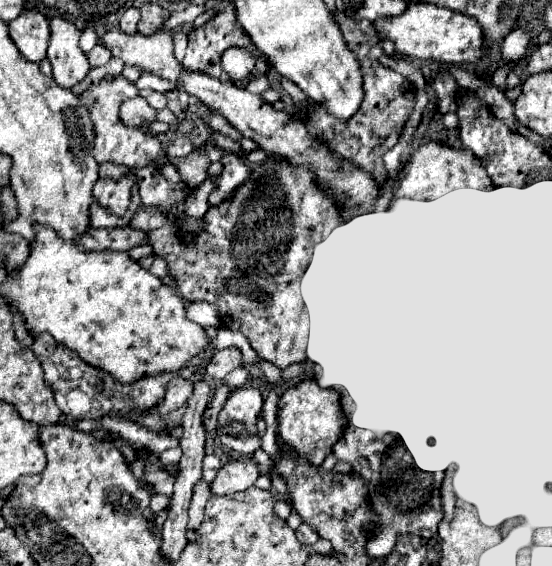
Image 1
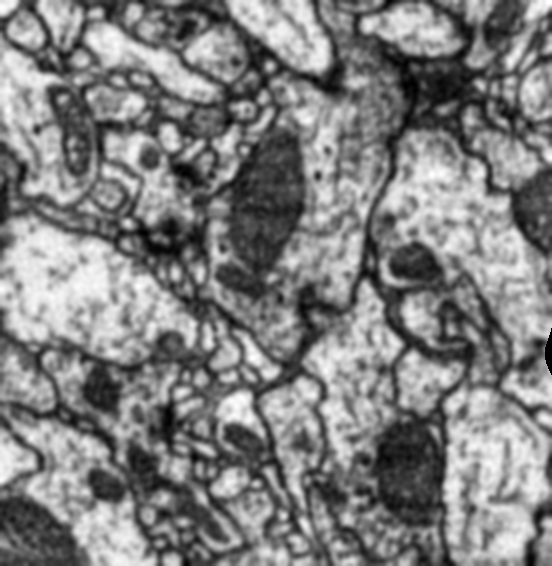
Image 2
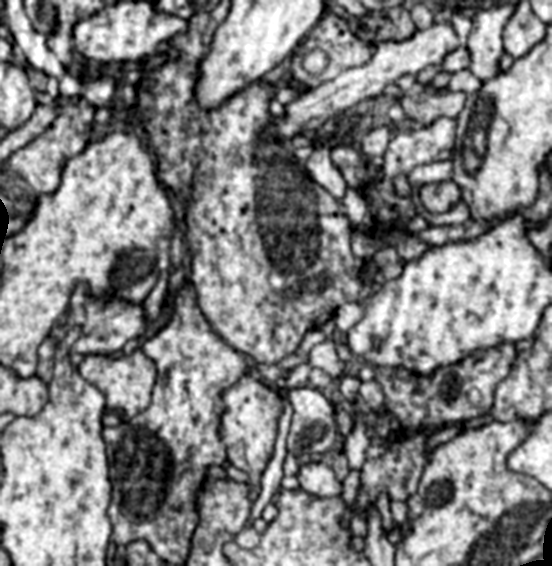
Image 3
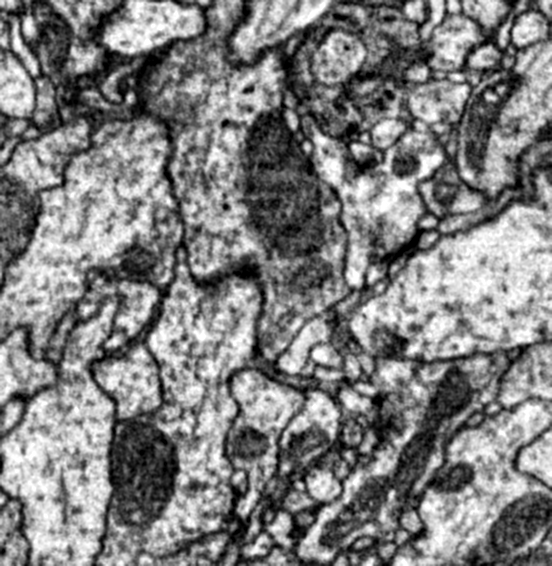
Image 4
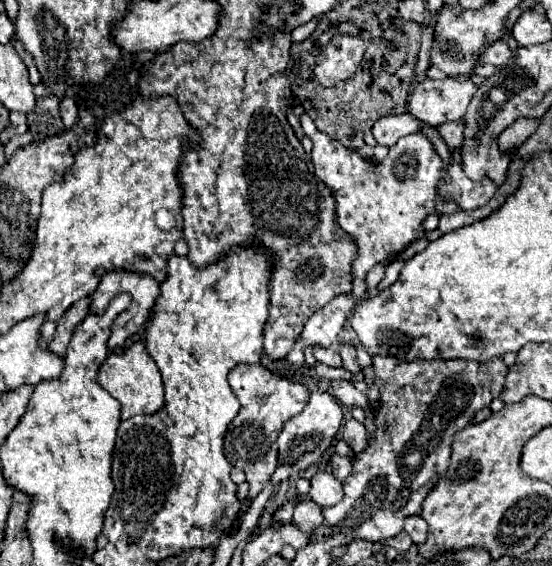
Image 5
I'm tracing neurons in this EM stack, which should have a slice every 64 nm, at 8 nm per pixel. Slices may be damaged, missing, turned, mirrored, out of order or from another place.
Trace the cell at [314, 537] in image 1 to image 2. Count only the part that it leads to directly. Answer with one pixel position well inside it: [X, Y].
[298, 544]

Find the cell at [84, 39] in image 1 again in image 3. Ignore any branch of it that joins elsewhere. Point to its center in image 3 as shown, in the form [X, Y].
[460, 24]

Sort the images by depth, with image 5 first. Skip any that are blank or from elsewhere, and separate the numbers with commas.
5, 4, 2, 3, 1

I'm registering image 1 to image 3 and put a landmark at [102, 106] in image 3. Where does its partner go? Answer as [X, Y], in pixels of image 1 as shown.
[449, 106]

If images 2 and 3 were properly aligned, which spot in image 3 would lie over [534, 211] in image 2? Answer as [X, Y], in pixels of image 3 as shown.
[17, 211]

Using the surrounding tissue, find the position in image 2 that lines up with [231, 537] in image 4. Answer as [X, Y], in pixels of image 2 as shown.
[320, 537]

